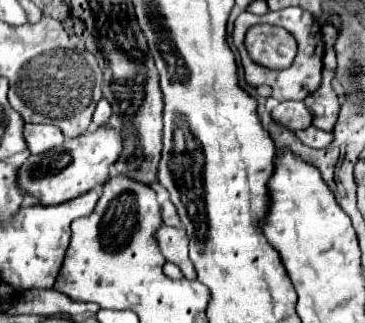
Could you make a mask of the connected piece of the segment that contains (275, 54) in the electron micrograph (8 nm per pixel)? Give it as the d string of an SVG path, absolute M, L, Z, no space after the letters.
M252 26L246 34L246 48L254 62L283 70L290 66L297 53L294 37L278 26Z

